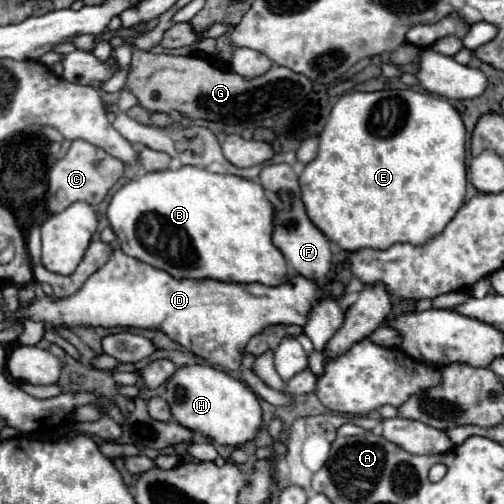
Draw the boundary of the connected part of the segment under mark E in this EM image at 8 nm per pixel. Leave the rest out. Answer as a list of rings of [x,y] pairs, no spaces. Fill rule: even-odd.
[[[387,89],[387,91],[375,91],[375,93],[349,93],[339,97],[339,101],[333,105],[329,123],[321,133],[319,139],[319,153],[313,161],[305,165],[305,171],[299,177],[301,183],[301,199],[305,203],[307,215],[311,223],[335,245],[339,245],[343,251],[359,251],[359,249],[389,249],[395,243],[411,243],[411,245],[423,245],[427,237],[435,237],[435,233],[441,233],[445,225],[455,217],[459,207],[463,205],[465,187],[467,187],[467,169],[465,169],[465,125],[455,111],[455,107],[449,105],[447,99],[435,97],[431,93],[419,93],[415,89]]]

